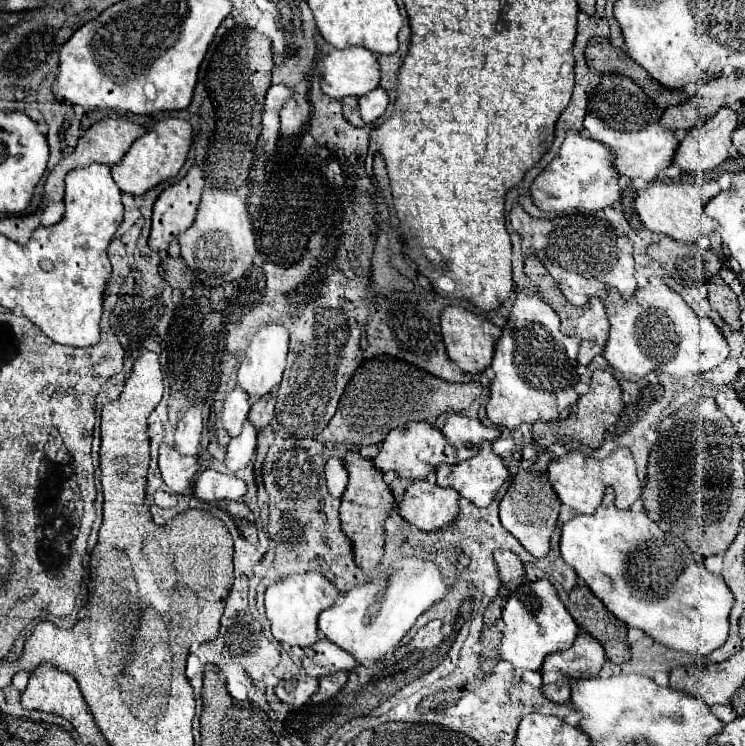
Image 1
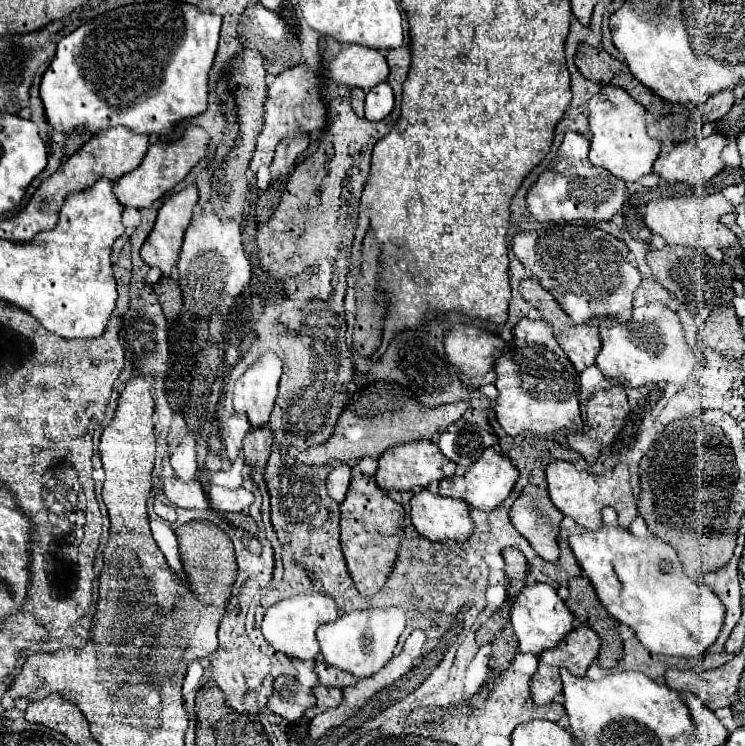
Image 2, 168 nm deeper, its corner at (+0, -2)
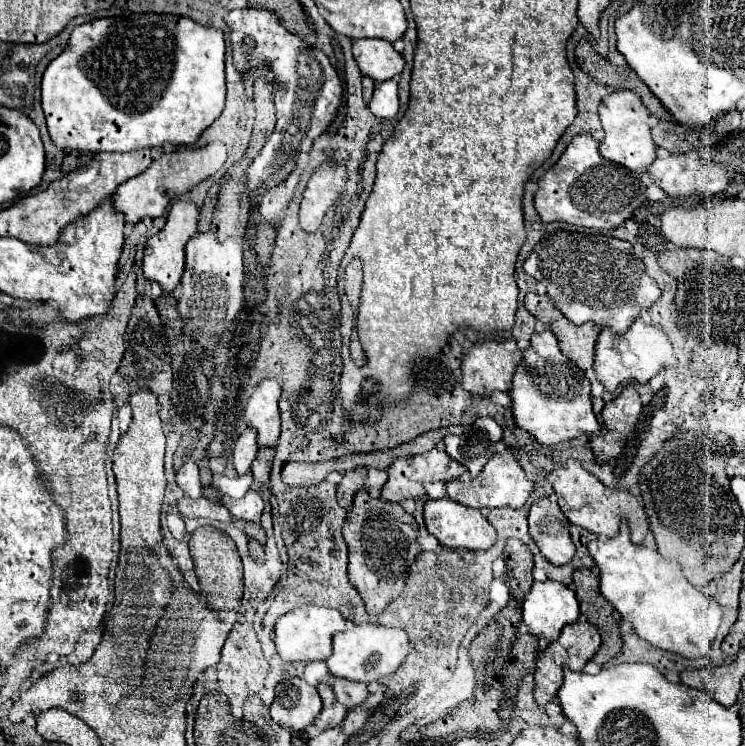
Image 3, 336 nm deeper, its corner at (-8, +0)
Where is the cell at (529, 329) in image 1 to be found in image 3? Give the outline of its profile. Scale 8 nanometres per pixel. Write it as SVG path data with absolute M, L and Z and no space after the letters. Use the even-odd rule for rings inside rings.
M551 330L533 334L531 346L523 352L523 362L517 366L513 388L509 392L513 402L513 416L519 428L533 434L539 444L559 444L583 434L597 434L601 430L591 408L591 384L569 358L559 350L557 338Z

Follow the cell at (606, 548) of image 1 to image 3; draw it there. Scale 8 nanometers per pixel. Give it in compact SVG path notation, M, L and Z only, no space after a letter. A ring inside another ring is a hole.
M623 520L621 530L619 530L619 534L617 534L615 538L589 542L589 546L587 546L587 548L589 548L589 554L595 558L595 562L597 562L599 570L601 570L601 594L603 594L603 596L605 596L605 598L613 604L613 608L615 608L615 610L617 610L617 612L619 612L625 620L629 620L629 622L633 624L633 630L639 634L639 638L647 640L651 646L655 646L655 648L659 648L659 650L667 650L667 652L679 654L679 656L683 656L683 658L699 658L699 656L707 656L707 654L709 654L711 642L715 640L717 628L719 628L719 624L721 624L721 606L719 606L713 598L705 598L701 590L697 590L693 584L689 584L689 582L687 582L687 578L681 574L681 568L679 568L675 562L669 562L669 560L661 558L661 556L657 554L657 550L647 550L645 546L635 546L635 544L629 540L629 526L625 524L625 520Z

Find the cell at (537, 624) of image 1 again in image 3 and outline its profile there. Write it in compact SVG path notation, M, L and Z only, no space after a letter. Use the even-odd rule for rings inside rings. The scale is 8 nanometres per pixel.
M535 582L523 600L523 620L531 628L531 634L545 636L549 642L557 640L561 628L577 618L579 602L575 592L561 582Z

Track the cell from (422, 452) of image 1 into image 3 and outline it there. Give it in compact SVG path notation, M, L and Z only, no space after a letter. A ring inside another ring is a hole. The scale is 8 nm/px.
M437 448L417 454L413 458L397 458L389 468L389 480L385 482L381 490L381 500L389 502L401 502L407 498L423 498L425 496L425 484L427 482L449 482L457 478L467 478L467 468L459 462L455 462L447 452L441 452Z

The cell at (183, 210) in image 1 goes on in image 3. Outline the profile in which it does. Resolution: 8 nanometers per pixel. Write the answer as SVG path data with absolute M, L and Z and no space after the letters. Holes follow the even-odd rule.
M175 202L169 210L167 224L161 232L151 236L145 244L145 258L143 258L143 274L147 280L157 282L163 290L163 294L171 294L175 286L179 284L183 276L185 266L185 244L187 240L197 232L197 220L199 220L199 208L193 202Z

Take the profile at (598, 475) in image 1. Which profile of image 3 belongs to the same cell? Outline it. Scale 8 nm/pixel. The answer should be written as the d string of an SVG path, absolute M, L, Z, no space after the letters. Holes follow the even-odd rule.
M569 460L565 466L553 470L547 476L547 480L553 484L559 506L571 524L581 526L581 528L585 528L593 534L605 536L605 538L613 538L619 534L619 524L625 518L631 528L633 544L643 544L643 538L649 532L649 522L647 522L643 506L629 492L605 488L593 474L583 470L583 466L577 460Z

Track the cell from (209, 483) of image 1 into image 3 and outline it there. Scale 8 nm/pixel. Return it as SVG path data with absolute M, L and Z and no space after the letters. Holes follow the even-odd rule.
M249 490L241 500L231 500L229 496L223 496L223 506L235 518L241 518L247 522L259 522L259 516L263 514L263 498L255 490Z

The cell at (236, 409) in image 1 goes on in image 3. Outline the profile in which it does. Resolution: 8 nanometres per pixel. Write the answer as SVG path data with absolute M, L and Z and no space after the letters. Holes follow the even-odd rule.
M247 428L239 438L237 438L237 444L235 444L235 450L233 450L233 460L235 460L235 470L237 474L249 474L251 472L251 462L253 458L257 456L257 442L255 442L255 432L251 428Z

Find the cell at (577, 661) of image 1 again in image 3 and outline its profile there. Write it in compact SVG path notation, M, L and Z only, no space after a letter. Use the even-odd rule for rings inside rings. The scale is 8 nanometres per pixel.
M577 620L569 626L565 626L561 630L561 636L555 642L551 642L537 660L537 666L535 666L535 700L537 700L537 704L551 702L557 696L559 686L563 684L563 668L569 666L571 670L581 672L585 662L589 662L591 656L597 652L599 644L601 644L601 636L593 624L589 624L585 620Z

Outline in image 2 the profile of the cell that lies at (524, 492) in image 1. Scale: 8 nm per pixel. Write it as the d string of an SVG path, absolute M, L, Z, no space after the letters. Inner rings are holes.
M527 484L523 492L517 496L509 510L509 520L515 526L515 530L531 544L531 548L547 562L555 562L559 558L559 546L557 546L557 534L559 534L559 522L563 514L555 504L551 502L545 488L539 488L535 484Z

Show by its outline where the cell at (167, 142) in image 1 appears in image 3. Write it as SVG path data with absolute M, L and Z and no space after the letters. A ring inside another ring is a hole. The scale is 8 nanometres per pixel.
M209 142L205 148L179 148L175 152L165 152L155 160L145 172L123 182L115 192L115 210L123 214L125 222L141 222L143 218L159 218L165 214L167 206L177 198L193 190L199 182L211 178L227 158L227 148L223 142Z

